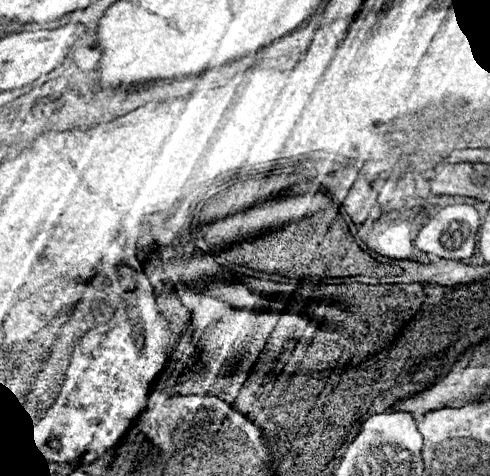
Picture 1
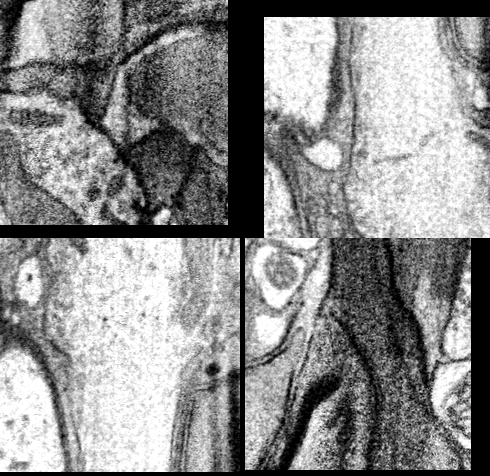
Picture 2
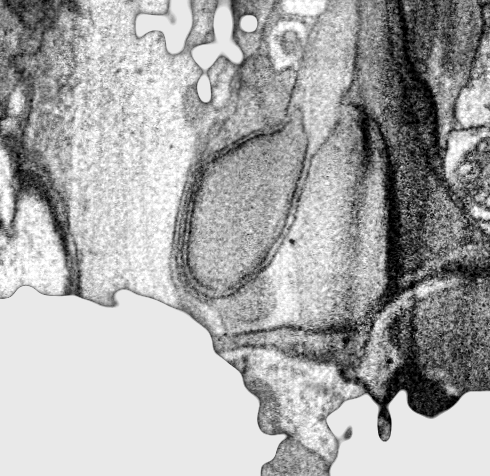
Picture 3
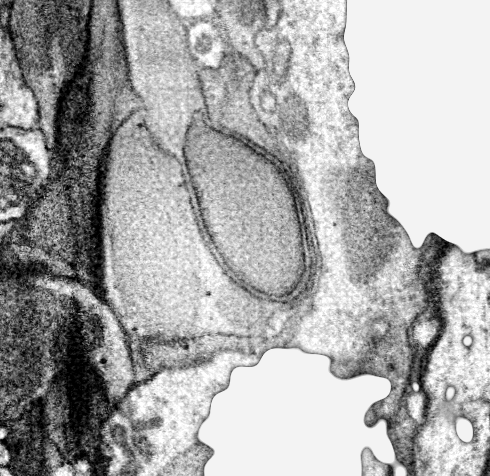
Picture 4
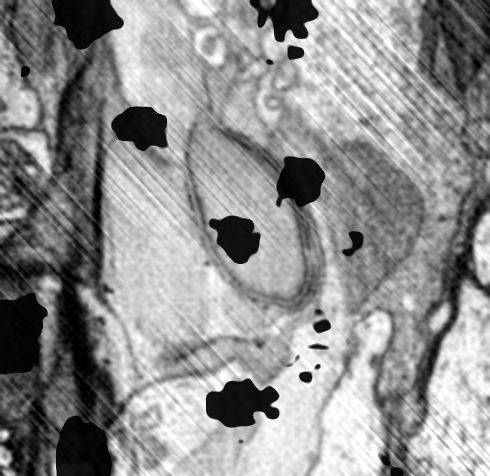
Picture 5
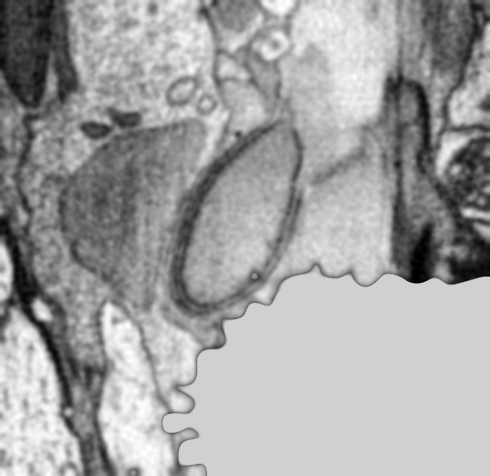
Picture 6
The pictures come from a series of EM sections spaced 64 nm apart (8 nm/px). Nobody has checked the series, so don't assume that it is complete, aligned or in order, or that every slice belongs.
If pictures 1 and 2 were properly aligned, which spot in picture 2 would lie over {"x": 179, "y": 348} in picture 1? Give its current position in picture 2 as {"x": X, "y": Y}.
{"x": 67, "y": 83}

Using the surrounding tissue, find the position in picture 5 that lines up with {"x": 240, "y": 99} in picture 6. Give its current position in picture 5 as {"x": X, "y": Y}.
{"x": 249, "y": 99}

